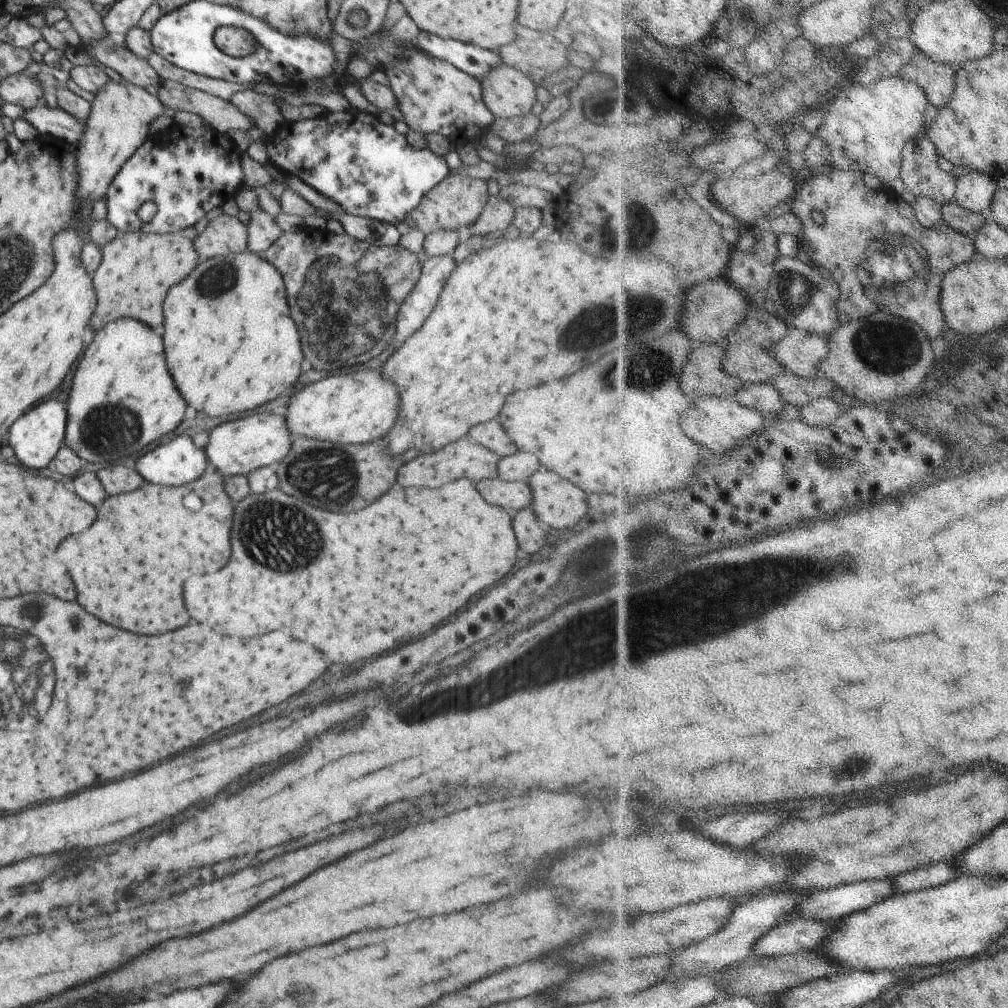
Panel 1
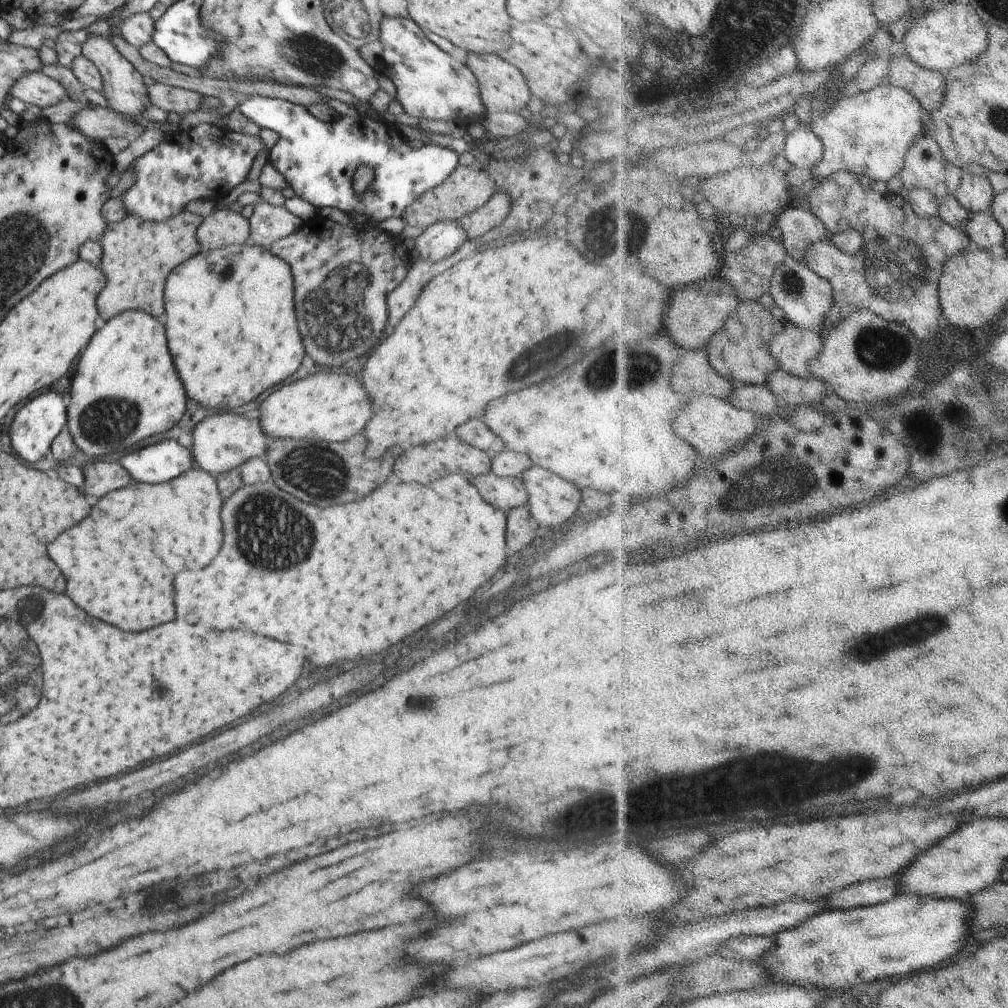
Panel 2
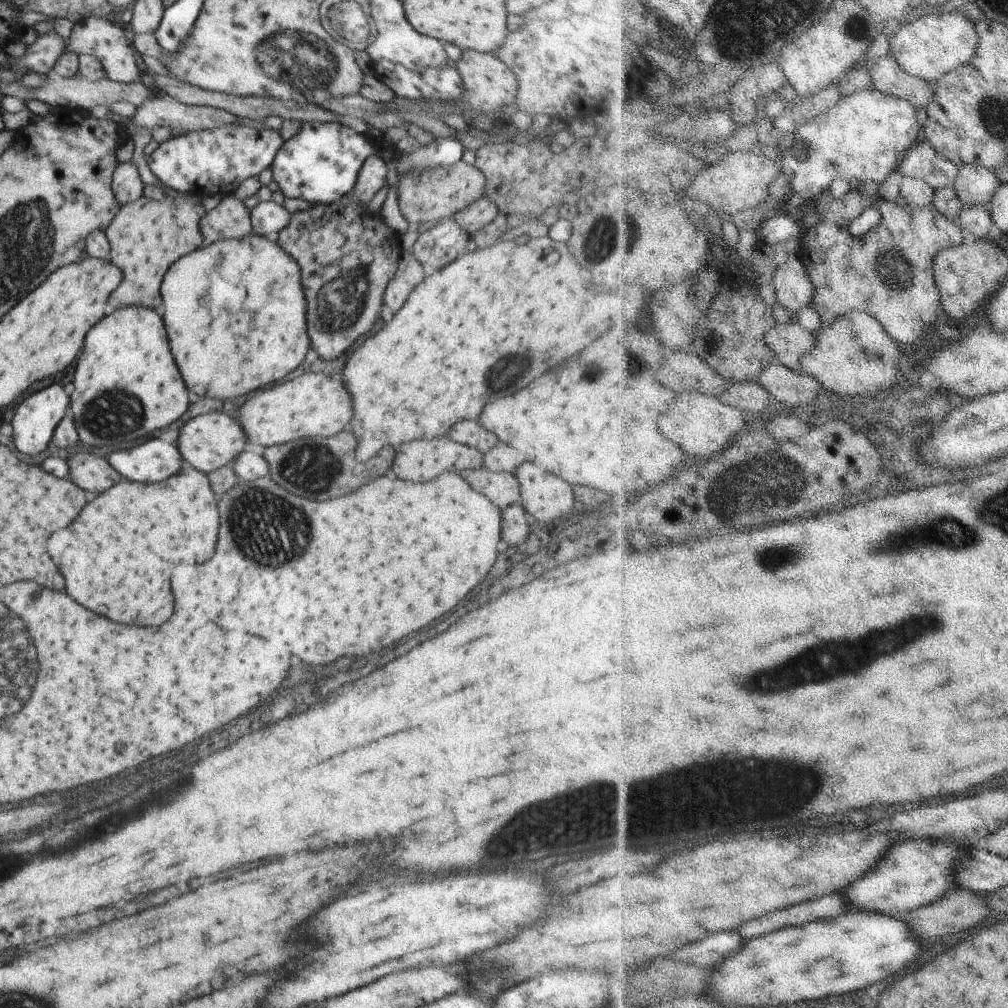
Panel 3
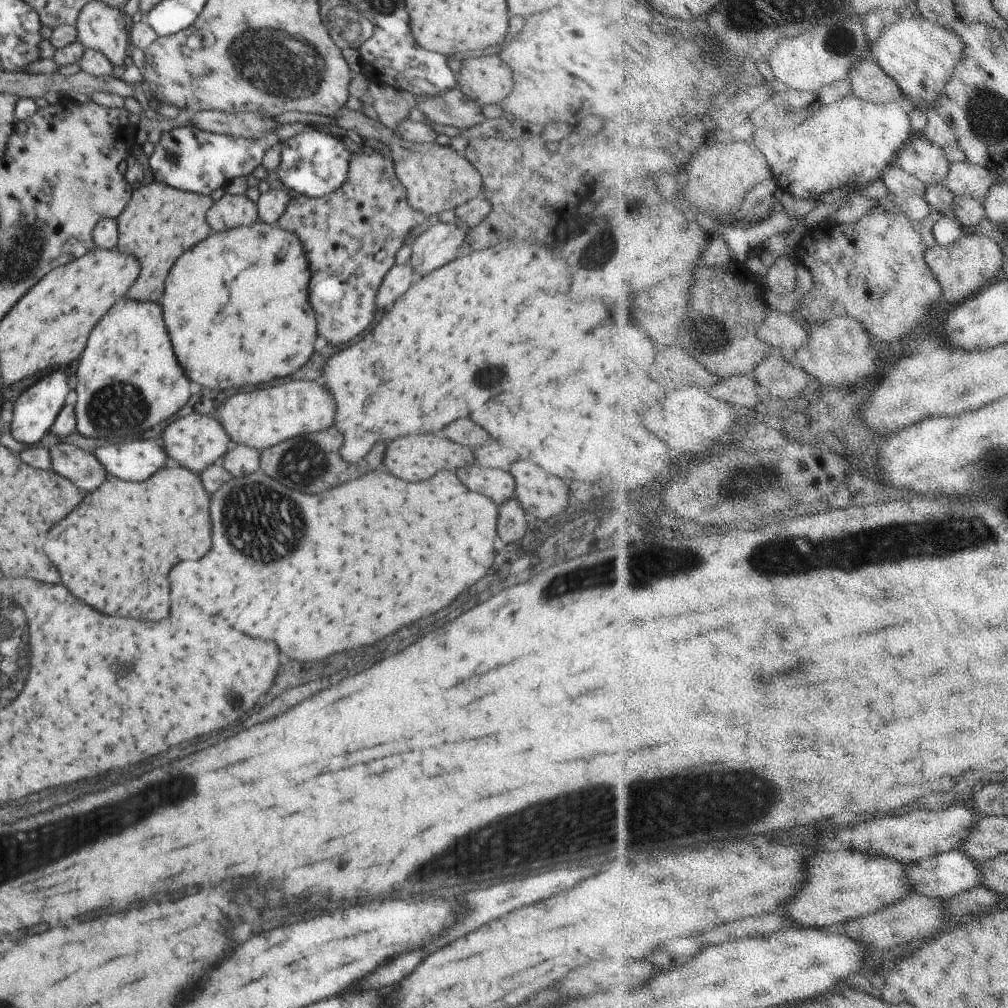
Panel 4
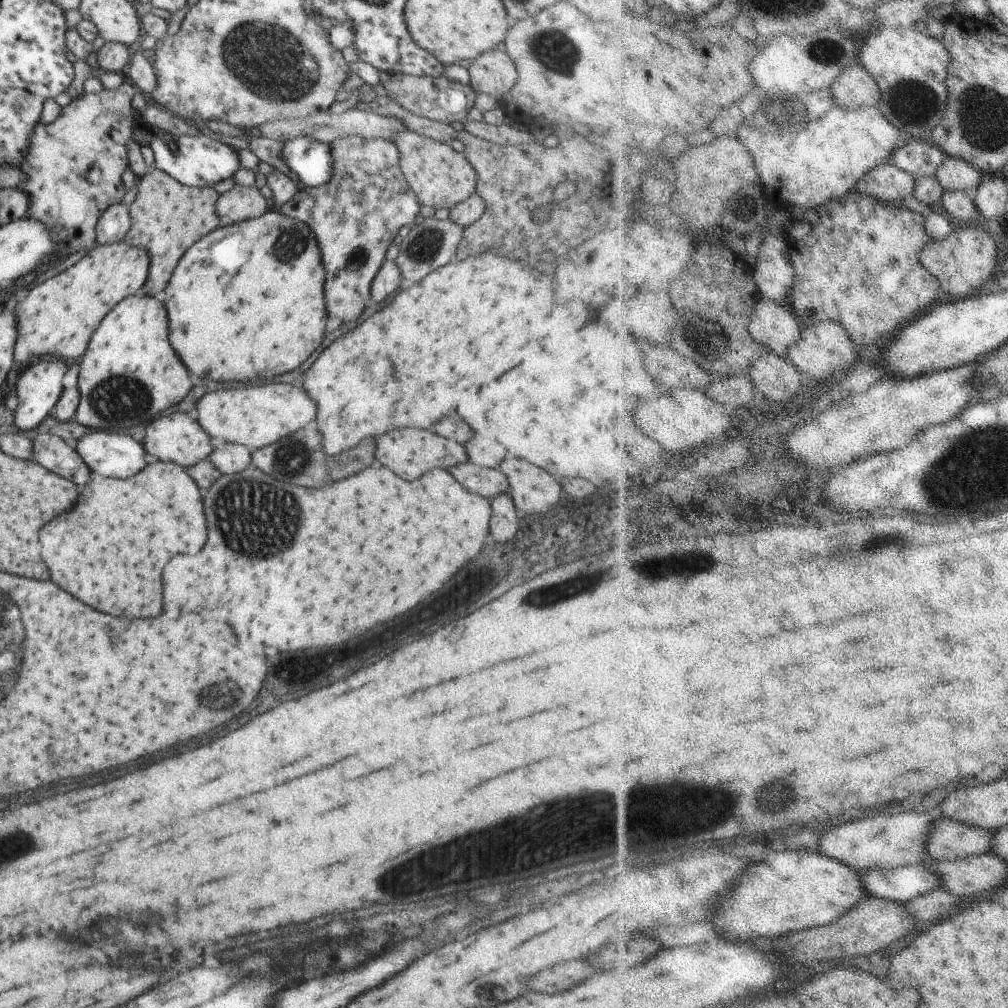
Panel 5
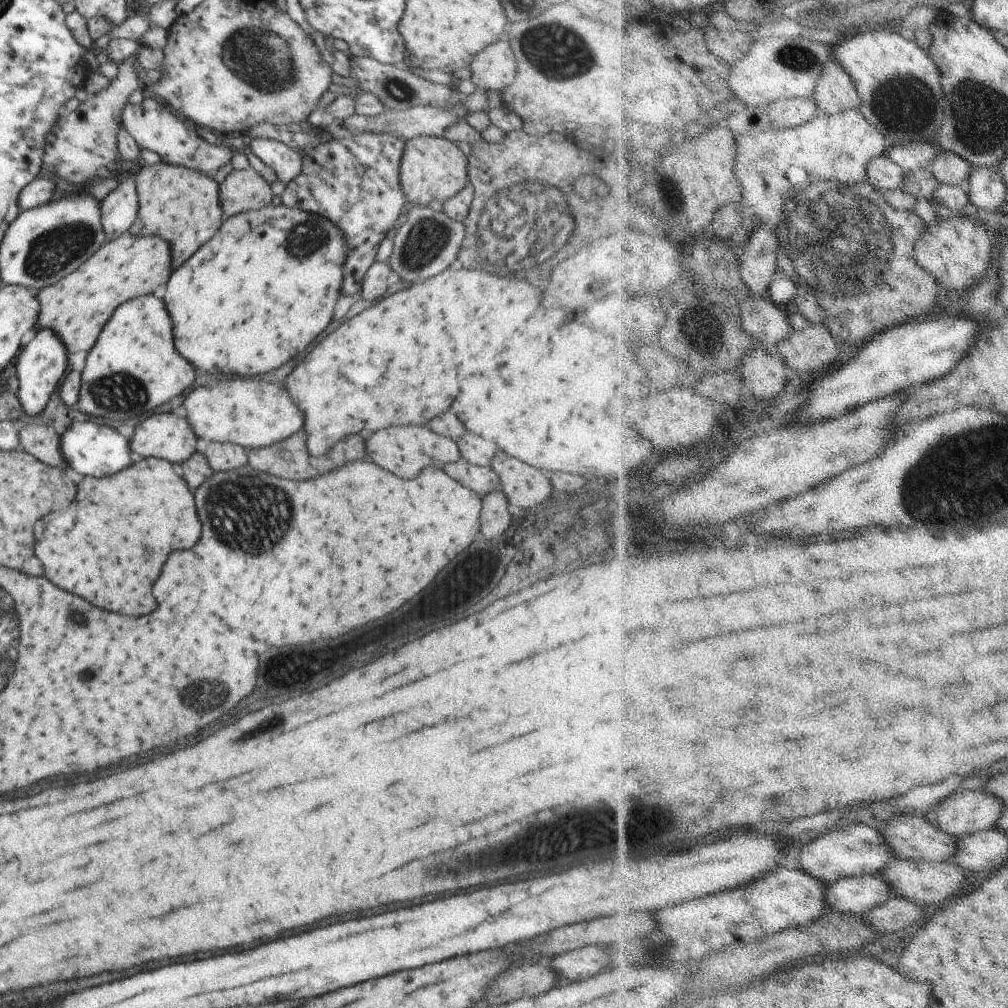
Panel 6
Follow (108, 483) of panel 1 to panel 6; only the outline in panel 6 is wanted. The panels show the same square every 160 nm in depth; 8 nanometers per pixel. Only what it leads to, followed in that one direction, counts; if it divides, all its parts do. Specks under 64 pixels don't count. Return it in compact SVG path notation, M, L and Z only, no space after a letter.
M30 420L19 425L19 441L20 448L36 456L38 460L50 466L62 466L62 468L68 466L61 453L61 435L54 427L36 424L36 421Z

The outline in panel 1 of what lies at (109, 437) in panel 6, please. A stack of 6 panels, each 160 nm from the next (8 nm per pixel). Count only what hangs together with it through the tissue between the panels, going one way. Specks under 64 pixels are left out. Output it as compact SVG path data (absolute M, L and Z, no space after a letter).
M182 435L138 458L135 470L144 480L162 486L182 486L200 478L206 471L208 456L195 446L192 437Z

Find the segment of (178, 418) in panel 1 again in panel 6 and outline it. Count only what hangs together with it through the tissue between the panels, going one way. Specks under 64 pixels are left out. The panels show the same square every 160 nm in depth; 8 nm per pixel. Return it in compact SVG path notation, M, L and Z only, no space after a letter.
M140 296L121 304L108 319L96 344L88 351L86 363L81 371L81 385L76 411L110 418L127 420L138 416L150 415L158 406L168 402L174 396L188 390L194 382L194 368L176 352L172 338L172 320L162 300L156 296Z

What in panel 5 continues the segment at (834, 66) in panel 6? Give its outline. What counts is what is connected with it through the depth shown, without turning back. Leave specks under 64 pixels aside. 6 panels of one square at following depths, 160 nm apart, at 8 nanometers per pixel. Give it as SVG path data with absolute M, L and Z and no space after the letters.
M863 65L850 66L842 75L834 82L831 87L836 94L836 105L846 106L846 108L861 108L864 106L874 107L882 102L882 88L876 82L876 78L870 74L868 68Z

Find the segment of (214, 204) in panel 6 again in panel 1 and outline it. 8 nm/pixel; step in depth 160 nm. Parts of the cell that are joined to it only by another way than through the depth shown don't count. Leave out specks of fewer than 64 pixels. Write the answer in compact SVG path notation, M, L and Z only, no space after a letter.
M194 227L172 234L148 234L142 230L119 234L115 240L102 247L102 262L94 274L98 308L90 326L100 330L118 318L136 318L152 328L160 326L164 320L162 302L168 288L186 278L201 261L194 250L197 236Z

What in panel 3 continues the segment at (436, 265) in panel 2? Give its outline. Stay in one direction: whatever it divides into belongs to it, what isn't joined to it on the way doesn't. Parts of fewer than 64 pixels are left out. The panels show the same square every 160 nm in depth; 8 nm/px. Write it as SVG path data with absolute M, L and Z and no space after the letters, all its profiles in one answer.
M402 253L395 275L387 284L383 294L382 320L388 322L396 314L412 289L422 282L429 271L414 259L412 254Z

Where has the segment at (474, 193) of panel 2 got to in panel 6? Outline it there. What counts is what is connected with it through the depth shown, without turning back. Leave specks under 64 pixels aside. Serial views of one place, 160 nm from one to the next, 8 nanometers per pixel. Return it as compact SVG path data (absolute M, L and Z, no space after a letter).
M414 137L406 141L400 165L400 184L408 202L428 205L434 200L444 202L457 195L467 185L467 156L451 141L443 137Z

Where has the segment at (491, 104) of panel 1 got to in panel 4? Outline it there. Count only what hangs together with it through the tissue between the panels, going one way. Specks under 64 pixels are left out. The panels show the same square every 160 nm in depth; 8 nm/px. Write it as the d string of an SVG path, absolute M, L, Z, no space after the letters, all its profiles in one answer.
M498 55L464 59L456 80L457 87L481 107L499 104L510 94L515 83L509 64Z

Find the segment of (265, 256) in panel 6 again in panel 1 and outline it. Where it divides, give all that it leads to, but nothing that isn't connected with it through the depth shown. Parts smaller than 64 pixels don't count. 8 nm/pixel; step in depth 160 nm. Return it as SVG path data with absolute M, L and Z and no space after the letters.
M232 252L228 256L216 257L212 259L201 260L198 266L176 286L172 286L166 294L164 300L164 350L166 350L166 362L168 362L168 370L180 390L180 394L184 396L184 400L188 402L188 406L196 408L198 412L206 412L208 416L232 416L232 414L242 414L248 410L254 410L274 398L278 398L286 388L292 386L292 382L298 380L300 376L300 364L302 364L302 348L300 348L300 336L298 336L298 328L290 316L288 310L288 302L286 302L286 292L284 292L284 282L280 272L269 264L264 256L250 252Z

